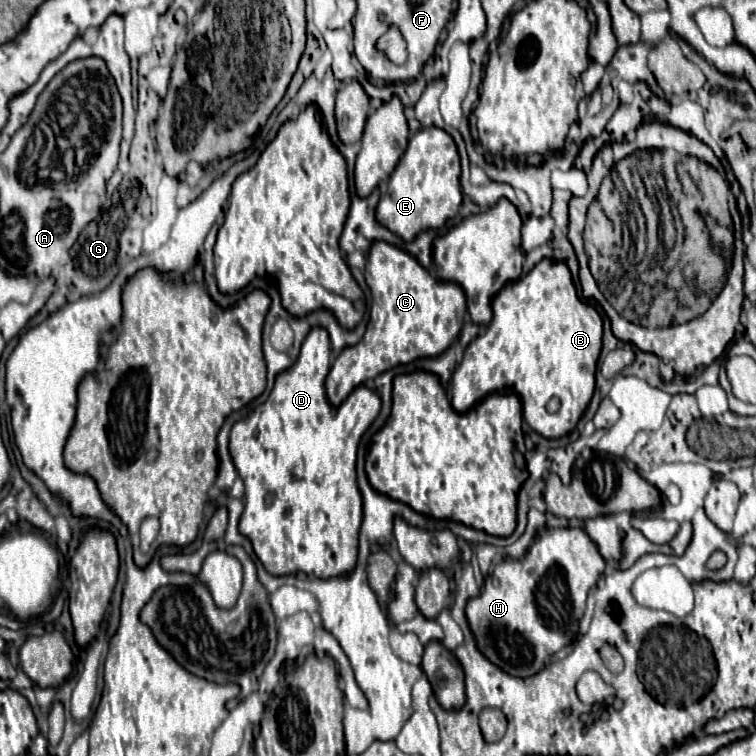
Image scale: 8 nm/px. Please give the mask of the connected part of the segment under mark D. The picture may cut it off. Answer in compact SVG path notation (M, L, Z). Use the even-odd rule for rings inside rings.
M313 326L295 364L275 378L269 398L231 428L229 452L237 474L245 482L245 510L239 520L239 532L251 540L257 558L267 572L275 572L275 576L313 572L319 578L331 578L351 572L357 560L357 532L363 514L363 496L357 486L355 458L363 432L381 410L381 398L375 390L359 386L349 398L333 408L325 396L329 356L331 340L327 330Z

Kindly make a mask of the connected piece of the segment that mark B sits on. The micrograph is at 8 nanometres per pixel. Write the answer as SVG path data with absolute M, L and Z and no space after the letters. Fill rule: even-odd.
M545 258L523 278L505 284L495 296L493 320L489 322L485 332L467 346L463 360L451 378L451 404L457 412L467 412L479 400L483 400L483 396L491 392L511 390L521 398L523 416L535 432L545 438L561 438L577 426L579 418L591 402L597 358L601 352L601 336L601 316L595 308L591 308L577 296L567 264ZM551 398L561 400L561 408L557 412L547 410Z

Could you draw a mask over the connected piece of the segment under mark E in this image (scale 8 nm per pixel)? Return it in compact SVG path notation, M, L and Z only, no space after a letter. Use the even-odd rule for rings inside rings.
M435 126L421 128L415 136L411 136L407 152L391 174L389 192L377 206L379 222L387 224L387 228L403 236L403 240L413 240L423 230L441 228L459 212L463 200L459 176L461 164L453 138Z

